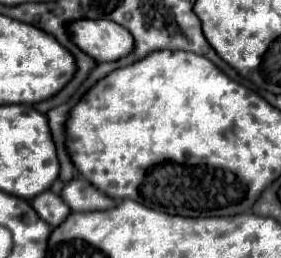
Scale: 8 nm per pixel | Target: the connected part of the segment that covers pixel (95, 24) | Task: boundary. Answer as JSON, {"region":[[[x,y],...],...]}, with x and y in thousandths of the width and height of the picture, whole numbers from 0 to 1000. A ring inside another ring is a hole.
{"region":[[[263,78],[263,93],[242,93],[242,124],[249,124],[249,155],[263,155],[263,171],[278,186],[292,186],[292,202],[327,217],[342,240],[420,233],[420,225],[463,209],[477,186],[477,155],[470,155],[463,124],[391,78]]]}

